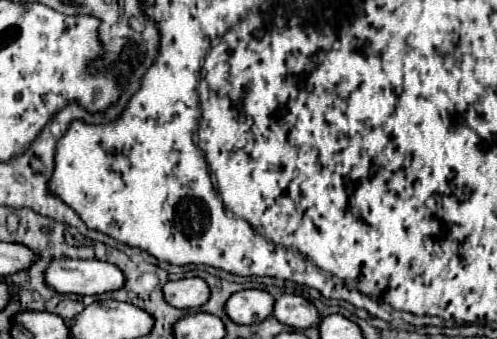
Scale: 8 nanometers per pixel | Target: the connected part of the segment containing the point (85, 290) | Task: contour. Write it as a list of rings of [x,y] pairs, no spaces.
[[[64,259],[64,261],[52,261],[46,273],[46,281],[58,293],[100,295],[122,289],[126,277],[116,265],[108,261]]]

